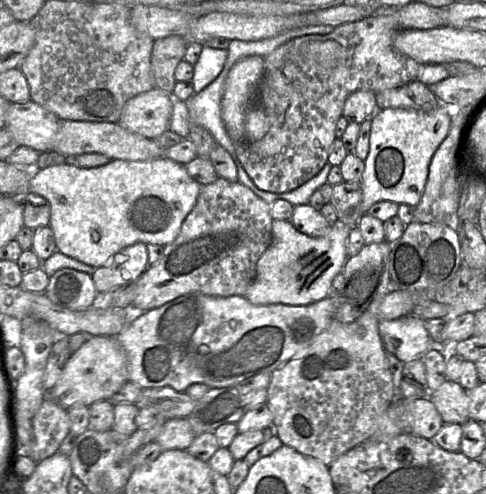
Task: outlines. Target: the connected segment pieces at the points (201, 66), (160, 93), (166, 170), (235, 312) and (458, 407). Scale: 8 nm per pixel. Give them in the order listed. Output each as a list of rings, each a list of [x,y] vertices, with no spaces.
[[[203,45],[201,55],[194,65],[192,84],[195,93],[201,92],[217,78],[224,67],[227,55],[227,49],[215,49]]]
[[[155,87],[129,99],[118,123],[133,133],[155,139],[169,129],[172,112],[172,93]]]
[[[164,156],[149,161],[111,159],[107,164],[94,168],[81,168],[69,164],[54,165],[35,172],[29,184],[29,192],[39,194],[48,201],[50,206],[50,221],[48,226],[53,231],[56,250],[94,268],[104,266],[117,252],[137,242],[162,246],[173,242],[178,236],[185,218],[193,209],[200,188],[201,185],[188,175],[184,165]]]
[[[201,293],[184,294],[161,307],[151,309],[146,312],[137,313],[133,316],[130,324],[116,336],[117,341],[122,346],[128,363],[128,381],[134,382],[142,388],[163,388],[171,387],[177,392],[185,392],[192,384],[202,383],[212,388],[225,388],[237,385],[247,378],[259,373],[272,373],[289,360],[300,354],[309,347],[330,325],[336,310],[341,305],[341,297],[326,297],[322,300],[307,305],[292,306],[286,304],[254,305],[244,296],[233,295],[229,297],[214,297]]]
[[[446,380],[437,390],[428,394],[440,413],[444,424],[465,424],[470,420],[469,398],[466,390],[454,381]]]

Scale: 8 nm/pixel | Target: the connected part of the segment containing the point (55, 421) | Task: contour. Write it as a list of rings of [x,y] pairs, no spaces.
[[[45,398],[40,409],[32,418],[34,432],[31,459],[36,463],[56,454],[70,432],[67,409],[50,398]]]

